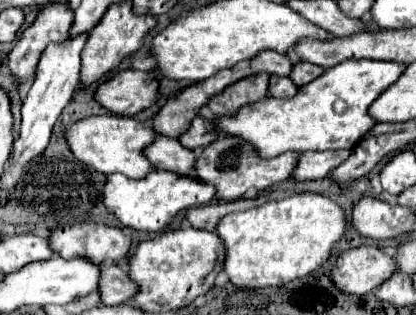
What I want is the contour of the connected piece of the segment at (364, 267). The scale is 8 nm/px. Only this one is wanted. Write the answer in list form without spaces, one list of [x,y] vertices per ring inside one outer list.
[[[363,245],[343,251],[331,271],[331,277],[343,293],[365,295],[377,289],[395,271],[397,263],[393,257],[383,253],[379,247]]]

